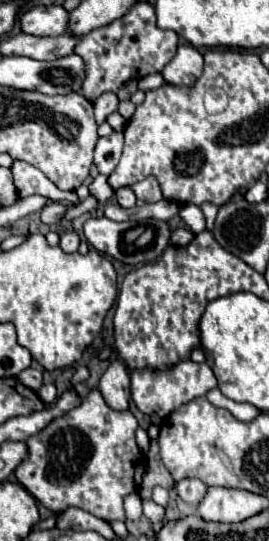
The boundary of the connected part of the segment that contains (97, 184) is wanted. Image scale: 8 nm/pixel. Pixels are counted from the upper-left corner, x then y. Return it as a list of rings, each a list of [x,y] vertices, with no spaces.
[[[98,174],[98,176],[92,180],[90,190],[92,190],[92,194],[98,198],[98,202],[100,202],[100,204],[104,204],[104,202],[114,194],[112,186],[108,184],[108,178],[106,178],[106,176],[102,176],[102,174]]]

